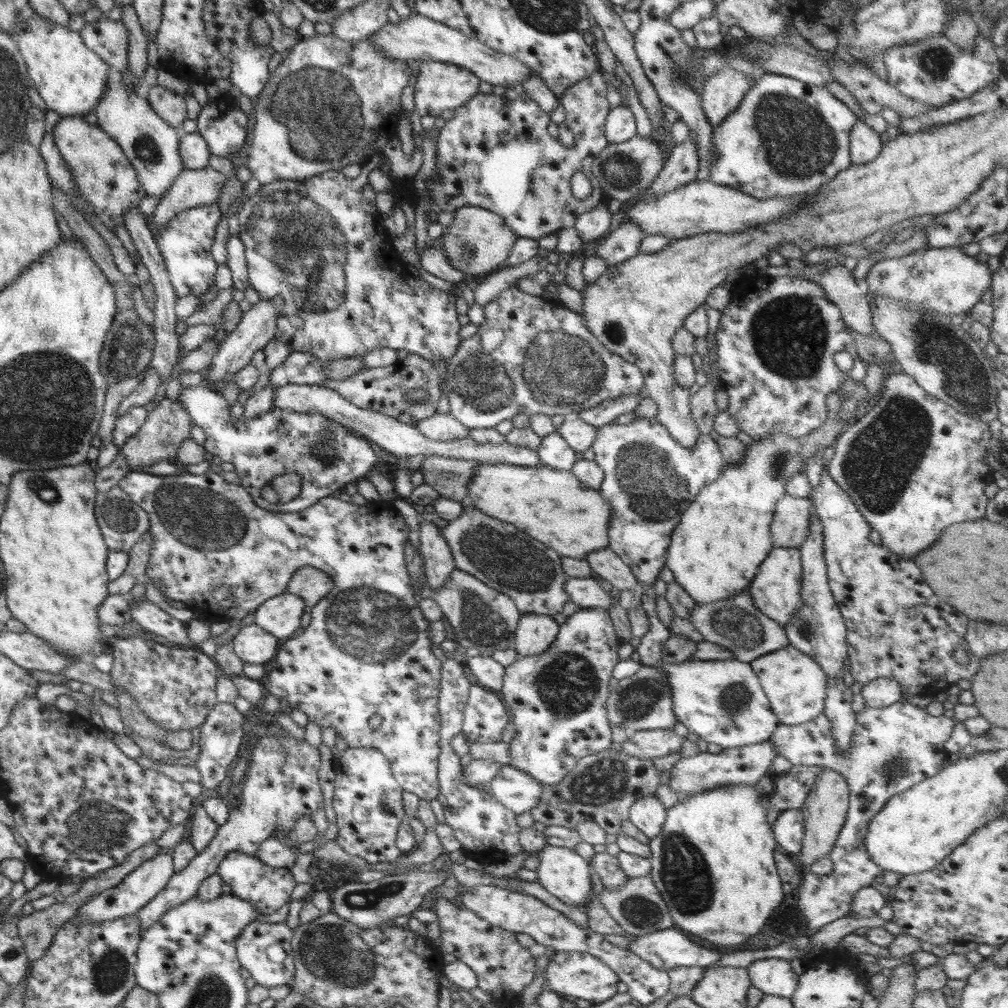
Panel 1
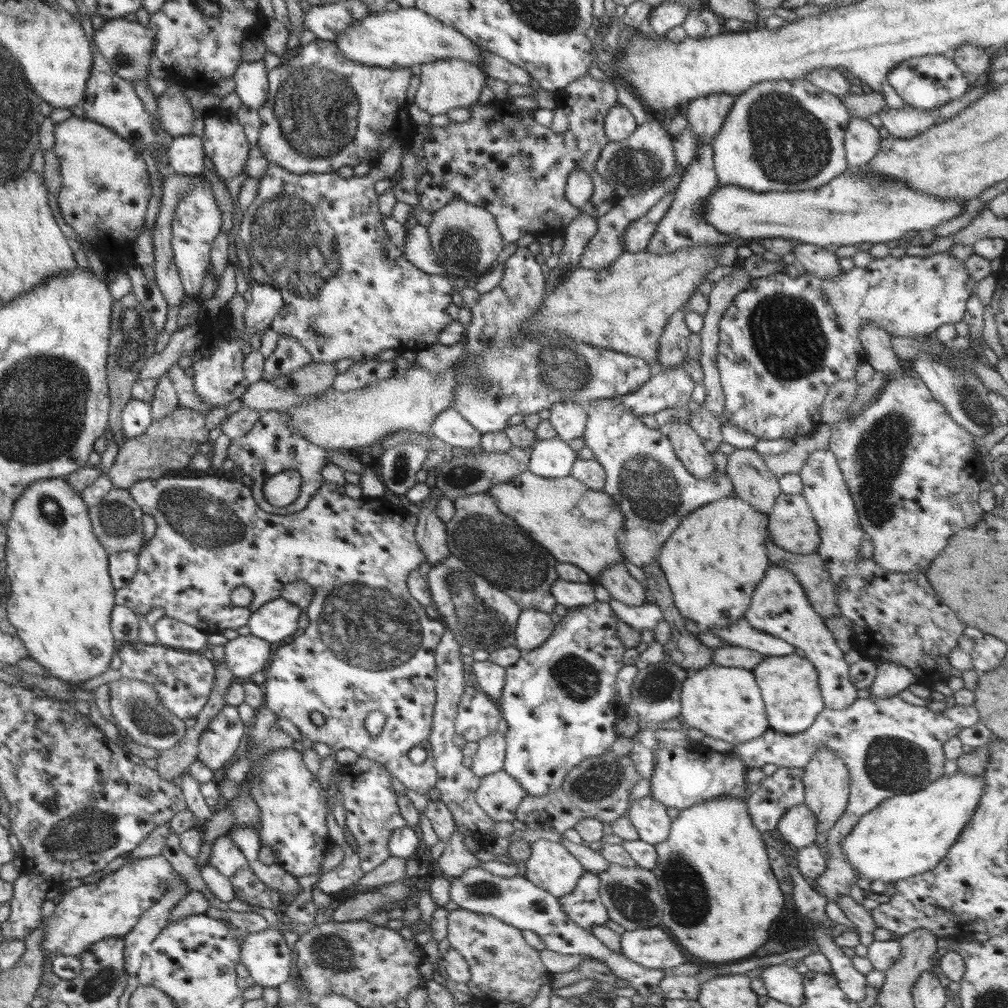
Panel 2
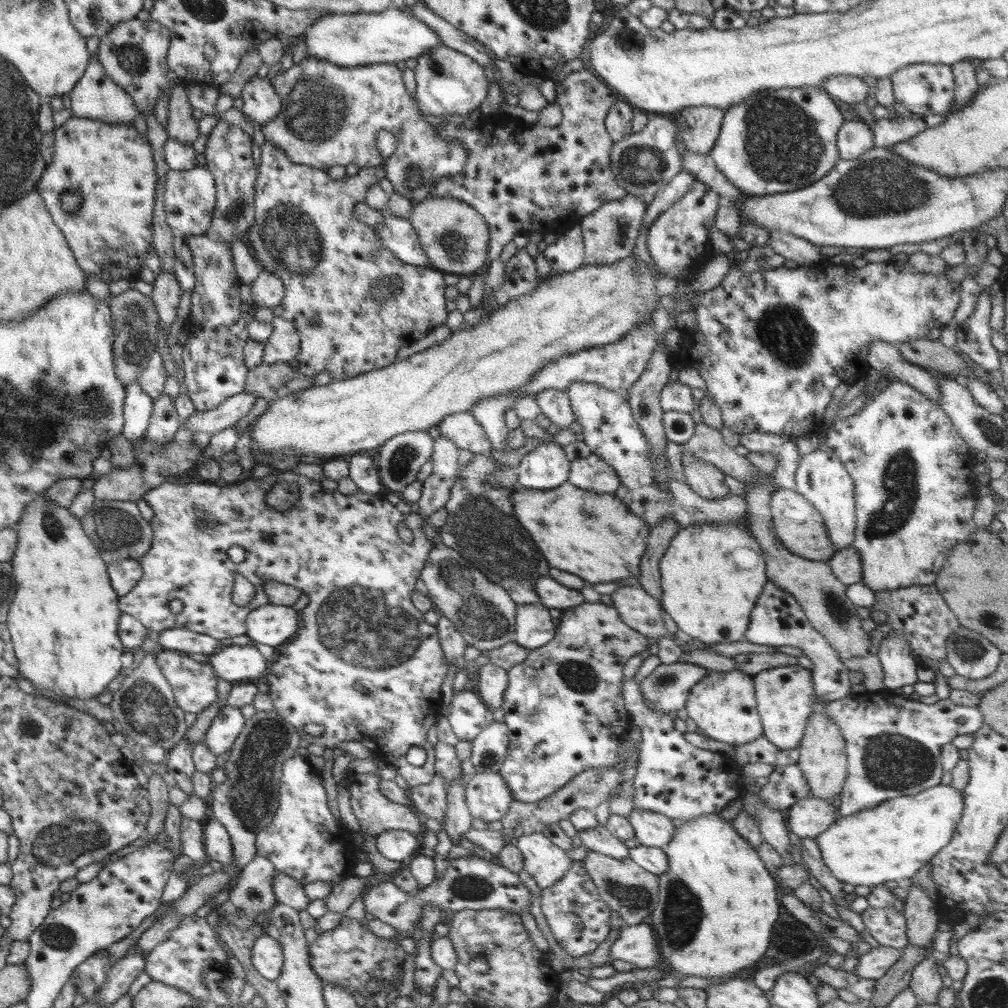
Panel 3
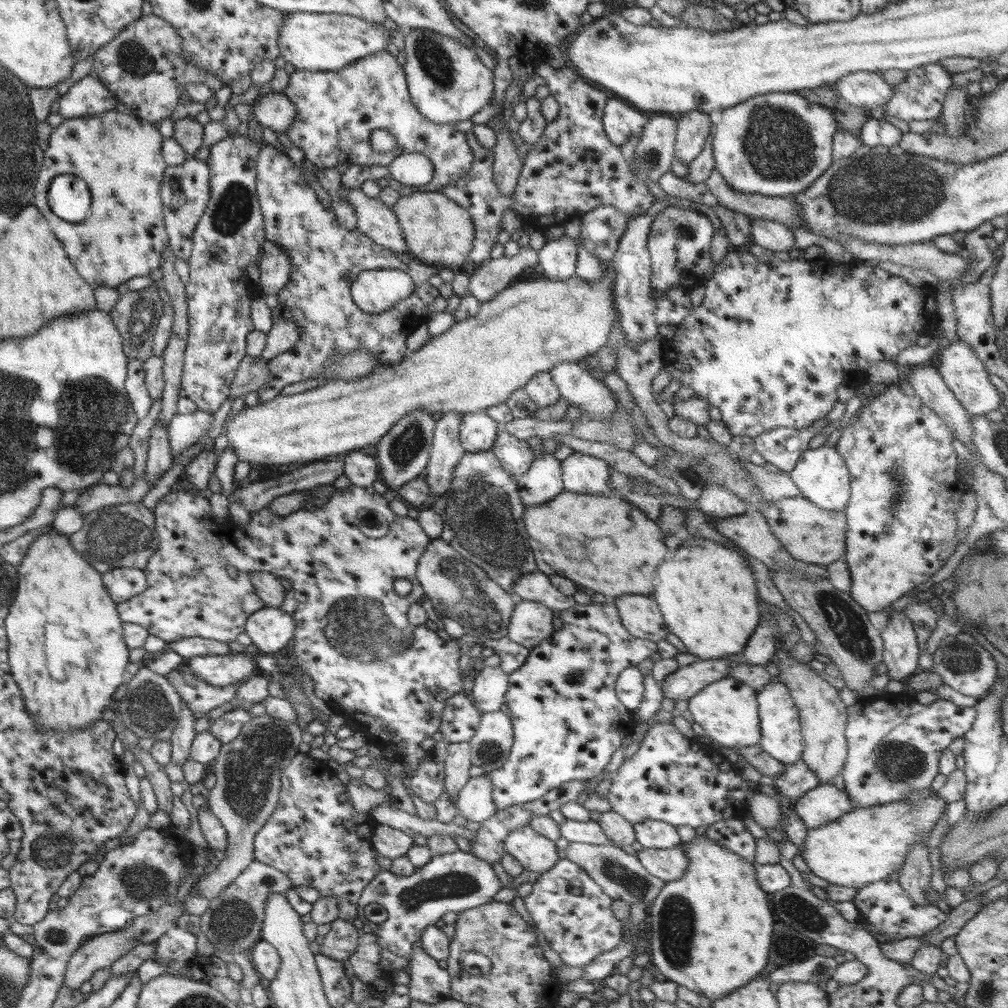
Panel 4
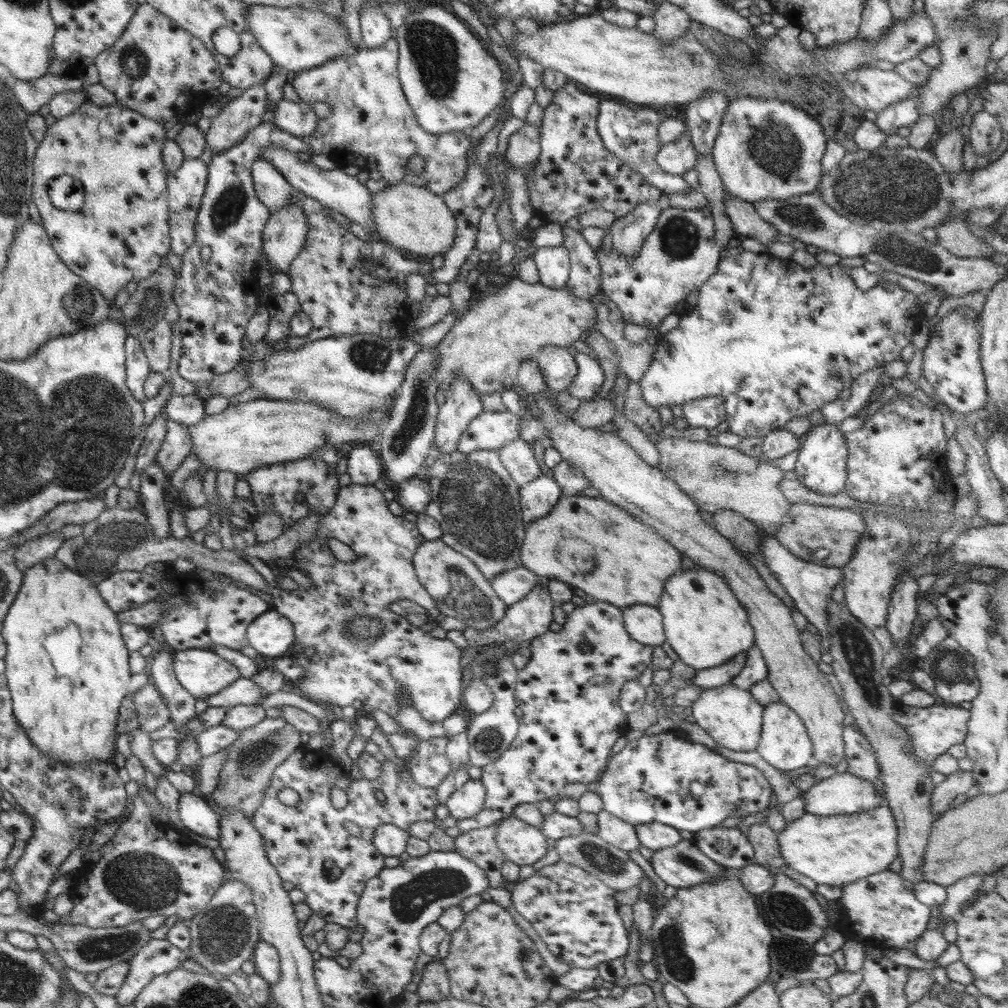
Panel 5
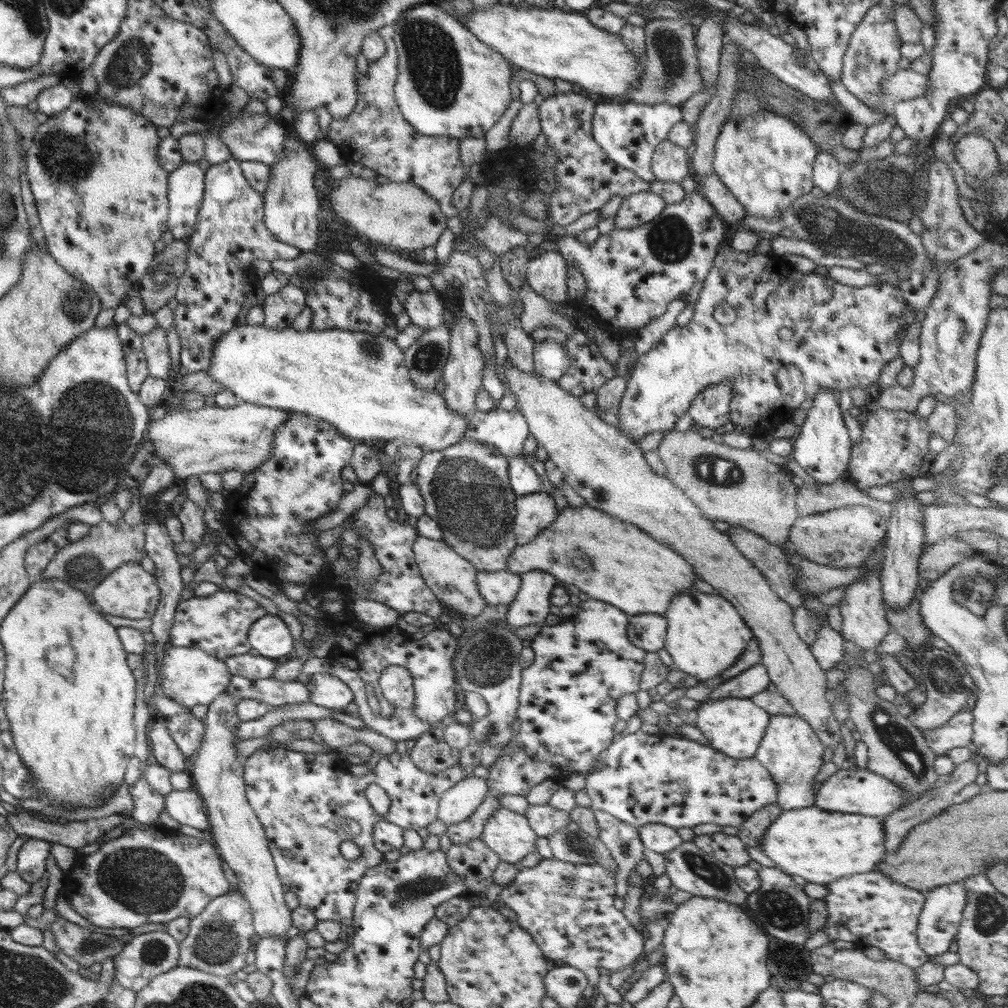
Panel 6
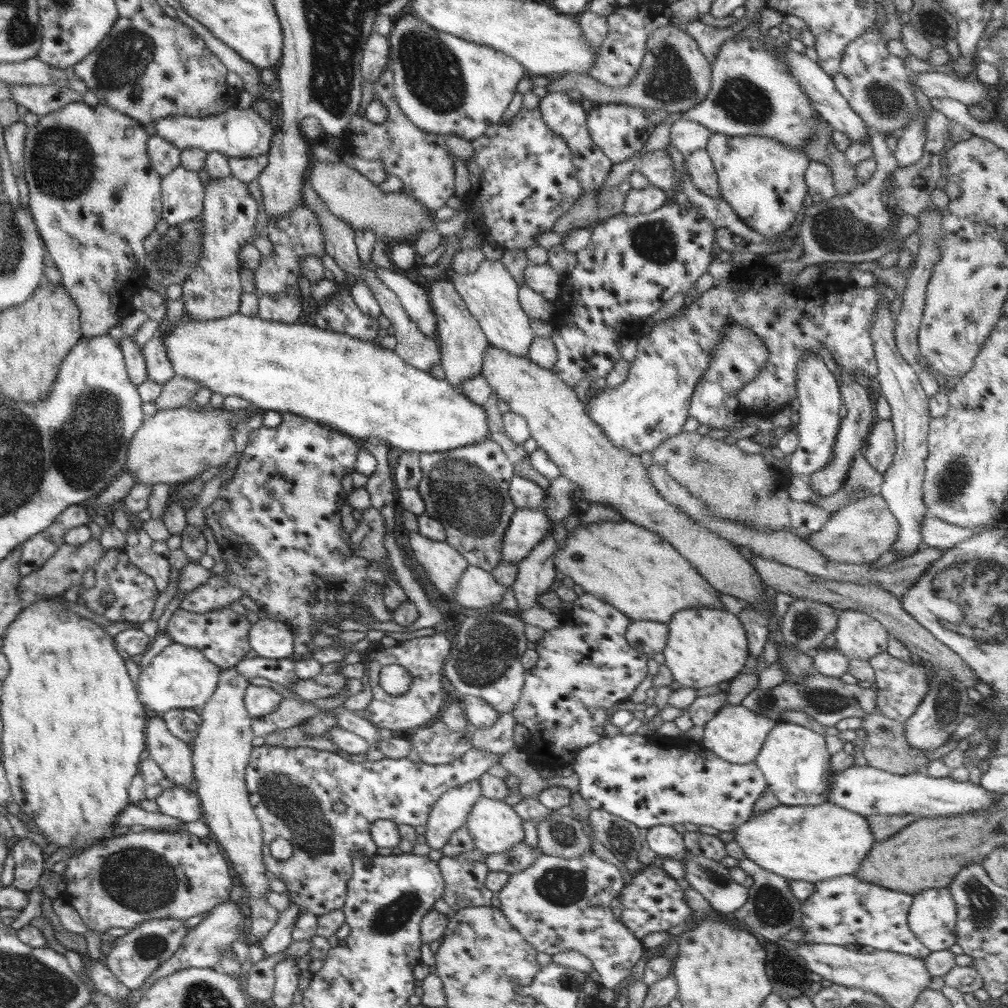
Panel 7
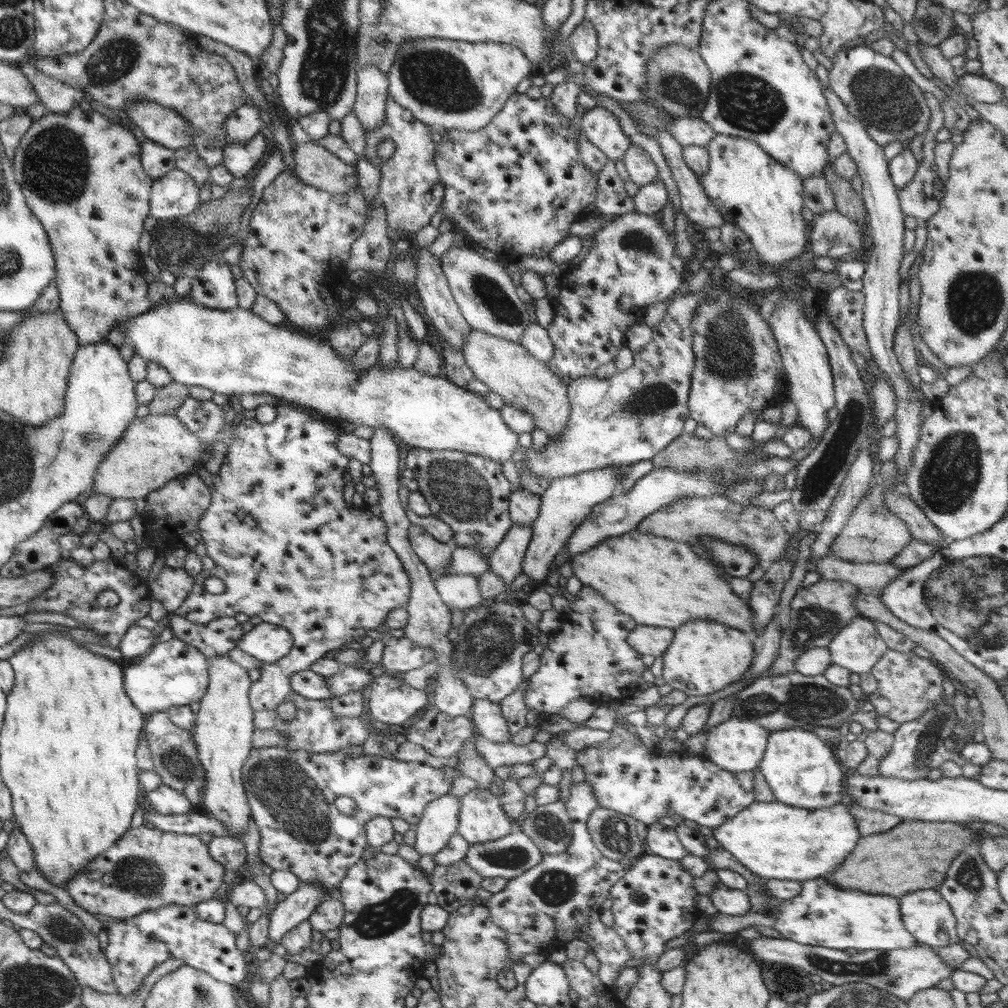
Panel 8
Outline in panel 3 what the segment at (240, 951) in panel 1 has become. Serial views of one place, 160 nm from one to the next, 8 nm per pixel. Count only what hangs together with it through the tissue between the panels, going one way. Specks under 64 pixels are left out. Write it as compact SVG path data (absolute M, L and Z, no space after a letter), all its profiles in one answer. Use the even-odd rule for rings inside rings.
M264 934L254 941L251 959L264 978L275 981L283 967L283 948L275 938Z

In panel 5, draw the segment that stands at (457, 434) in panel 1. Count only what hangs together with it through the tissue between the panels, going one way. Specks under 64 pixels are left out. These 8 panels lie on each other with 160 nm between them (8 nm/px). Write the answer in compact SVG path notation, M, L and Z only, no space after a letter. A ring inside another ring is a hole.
M482 411L461 434L458 441L458 452L467 455L474 450L498 450L508 442L520 438L519 426L522 416L510 411Z

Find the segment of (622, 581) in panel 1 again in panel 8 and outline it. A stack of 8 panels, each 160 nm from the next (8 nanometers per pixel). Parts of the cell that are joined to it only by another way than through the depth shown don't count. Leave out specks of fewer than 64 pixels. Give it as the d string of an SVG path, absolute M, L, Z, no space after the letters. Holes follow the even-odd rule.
M636 625L627 638L628 644L640 655L655 658L665 654L674 639L674 631L659 626Z

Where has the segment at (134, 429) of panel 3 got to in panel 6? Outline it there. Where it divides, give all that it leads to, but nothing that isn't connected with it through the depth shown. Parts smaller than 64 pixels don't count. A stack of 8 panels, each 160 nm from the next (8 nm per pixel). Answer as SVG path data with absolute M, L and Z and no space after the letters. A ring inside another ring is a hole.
M125 322L116 324L115 329L122 343L130 390L137 393L149 375L141 334L134 332Z

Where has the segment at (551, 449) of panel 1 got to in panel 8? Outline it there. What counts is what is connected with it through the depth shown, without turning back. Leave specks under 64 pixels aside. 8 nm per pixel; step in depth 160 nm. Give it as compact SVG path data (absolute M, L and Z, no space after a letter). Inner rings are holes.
M514 523L489 557L489 568L503 578L507 589L516 576L522 574L522 561L532 538L531 526Z

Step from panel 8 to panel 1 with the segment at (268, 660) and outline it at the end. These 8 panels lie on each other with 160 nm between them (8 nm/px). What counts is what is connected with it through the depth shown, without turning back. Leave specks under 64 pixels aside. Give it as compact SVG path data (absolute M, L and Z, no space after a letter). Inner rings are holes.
M283 592L264 601L255 610L254 623L279 640L288 640L300 628L305 602L297 594Z

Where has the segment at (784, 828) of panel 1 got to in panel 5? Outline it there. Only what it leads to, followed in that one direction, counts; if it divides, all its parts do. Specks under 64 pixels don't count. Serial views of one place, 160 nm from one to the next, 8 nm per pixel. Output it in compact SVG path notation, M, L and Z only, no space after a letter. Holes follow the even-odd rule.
M846 772L834 774L802 792L805 812L816 816L854 814L878 808L886 804L882 791L876 791L872 783Z

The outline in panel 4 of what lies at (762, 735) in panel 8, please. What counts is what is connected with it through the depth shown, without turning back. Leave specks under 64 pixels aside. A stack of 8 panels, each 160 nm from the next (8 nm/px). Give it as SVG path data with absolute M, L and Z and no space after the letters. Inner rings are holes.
M724 678L702 688L688 700L688 710L696 721L695 727L723 747L754 746L762 738L757 692L734 678Z

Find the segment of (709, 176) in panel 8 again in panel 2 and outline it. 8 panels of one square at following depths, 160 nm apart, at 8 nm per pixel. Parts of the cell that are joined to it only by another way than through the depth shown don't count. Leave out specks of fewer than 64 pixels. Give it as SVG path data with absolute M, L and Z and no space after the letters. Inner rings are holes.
M806 79L751 86L735 98L711 142L717 180L720 185L756 193L810 191L825 186L848 169L844 137L850 119L839 96Z

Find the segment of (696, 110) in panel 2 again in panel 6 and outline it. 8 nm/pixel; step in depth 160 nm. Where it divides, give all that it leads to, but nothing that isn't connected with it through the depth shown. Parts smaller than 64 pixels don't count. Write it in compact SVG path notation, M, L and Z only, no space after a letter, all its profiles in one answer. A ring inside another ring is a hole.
M666 138L657 144L657 148L653 151L650 170L655 180L681 184L684 177L691 174L688 165L689 158L689 150Z

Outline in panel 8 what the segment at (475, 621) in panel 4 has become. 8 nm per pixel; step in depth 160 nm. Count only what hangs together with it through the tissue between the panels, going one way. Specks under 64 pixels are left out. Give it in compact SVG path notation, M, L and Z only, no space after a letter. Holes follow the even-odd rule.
M415 524L410 525L409 541L414 554L418 555L418 558L435 578L446 574L452 560L452 544L438 542L421 526Z

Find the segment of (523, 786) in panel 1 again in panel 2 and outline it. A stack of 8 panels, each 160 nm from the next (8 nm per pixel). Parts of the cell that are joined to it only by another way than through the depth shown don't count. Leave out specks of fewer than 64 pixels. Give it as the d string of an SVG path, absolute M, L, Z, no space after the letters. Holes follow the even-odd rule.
M504 770L480 778L480 787L476 790L478 804L496 822L512 822L517 808L527 795L524 788L508 776Z

